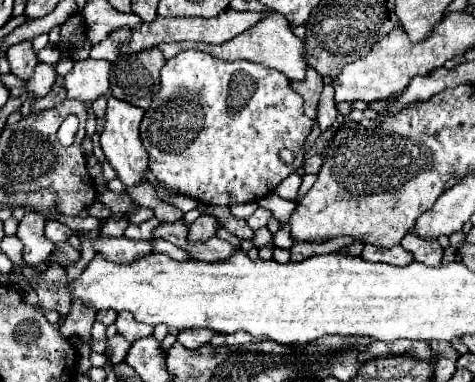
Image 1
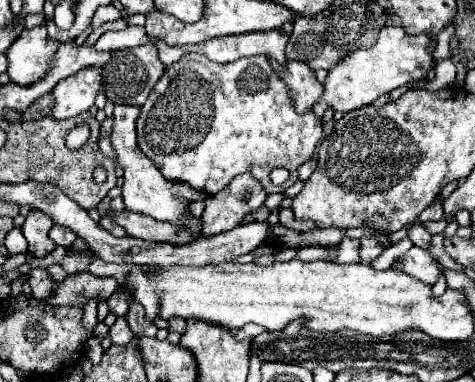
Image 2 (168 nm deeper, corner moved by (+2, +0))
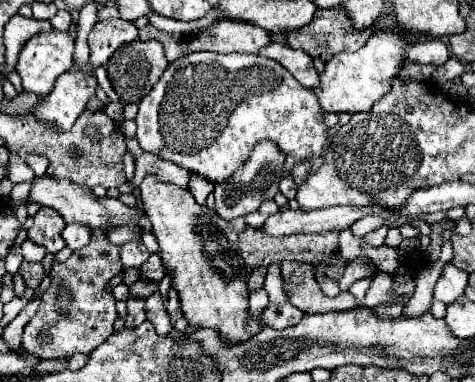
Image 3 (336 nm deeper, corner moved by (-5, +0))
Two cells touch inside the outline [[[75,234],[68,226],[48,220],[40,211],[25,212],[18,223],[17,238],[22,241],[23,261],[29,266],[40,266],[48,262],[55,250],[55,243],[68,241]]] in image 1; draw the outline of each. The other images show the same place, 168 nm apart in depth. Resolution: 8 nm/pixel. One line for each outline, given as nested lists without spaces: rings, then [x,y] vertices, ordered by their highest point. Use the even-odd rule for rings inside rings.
[[[40,211],[25,212],[18,223],[17,238],[22,241],[23,261],[29,266],[40,266],[48,262],[55,250],[55,243],[45,236],[46,217]]]
[[[48,220],[45,224],[45,236],[53,243],[68,241],[72,234],[73,230],[58,221]]]

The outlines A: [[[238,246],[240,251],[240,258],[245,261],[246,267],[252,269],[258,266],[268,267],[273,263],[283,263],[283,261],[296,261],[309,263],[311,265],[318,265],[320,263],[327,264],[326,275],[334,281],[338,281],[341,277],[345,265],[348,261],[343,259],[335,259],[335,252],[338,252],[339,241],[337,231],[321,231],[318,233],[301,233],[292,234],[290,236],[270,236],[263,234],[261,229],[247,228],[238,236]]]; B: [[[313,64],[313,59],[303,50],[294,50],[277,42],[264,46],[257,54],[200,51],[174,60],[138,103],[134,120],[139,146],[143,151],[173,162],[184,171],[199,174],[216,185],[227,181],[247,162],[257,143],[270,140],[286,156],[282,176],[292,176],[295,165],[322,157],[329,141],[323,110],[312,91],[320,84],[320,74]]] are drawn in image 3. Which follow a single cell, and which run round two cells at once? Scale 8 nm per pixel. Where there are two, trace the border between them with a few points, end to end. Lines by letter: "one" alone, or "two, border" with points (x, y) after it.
A: one
B: two, border (258, 52), (260, 55), (278, 61), (300, 83), (311, 90)

